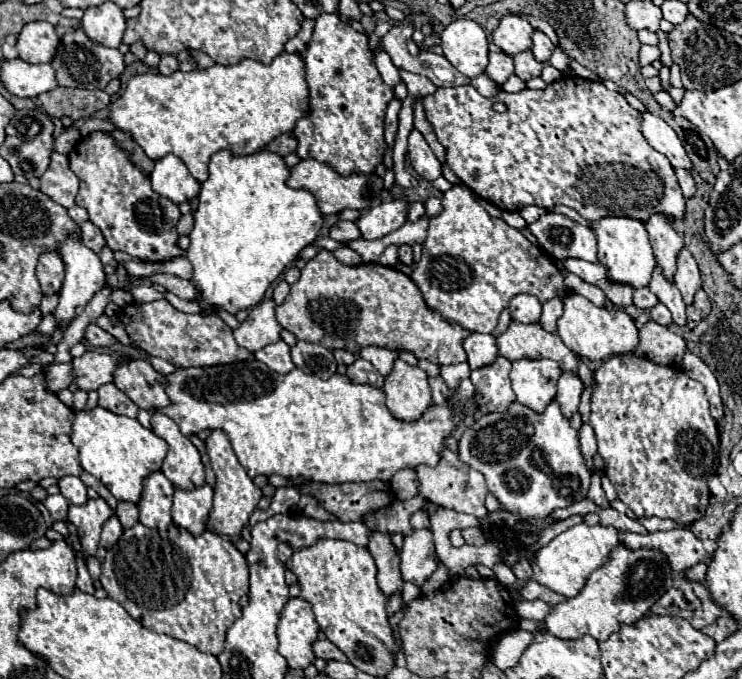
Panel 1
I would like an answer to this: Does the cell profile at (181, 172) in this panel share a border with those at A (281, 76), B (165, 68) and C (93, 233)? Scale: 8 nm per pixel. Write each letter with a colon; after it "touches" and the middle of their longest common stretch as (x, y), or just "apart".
A: touches (182, 162)
B: apart
C: apart

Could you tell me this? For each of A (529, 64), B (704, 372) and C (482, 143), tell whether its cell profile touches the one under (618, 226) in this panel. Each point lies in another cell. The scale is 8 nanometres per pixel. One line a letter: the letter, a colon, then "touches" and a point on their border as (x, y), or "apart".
A: apart
B: apart
C: touches (620, 216)

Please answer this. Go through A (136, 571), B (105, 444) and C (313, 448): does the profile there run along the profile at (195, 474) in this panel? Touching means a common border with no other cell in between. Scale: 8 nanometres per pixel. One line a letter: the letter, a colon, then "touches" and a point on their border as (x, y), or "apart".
A: apart
B: touches (166, 444)
C: touches (174, 422)

